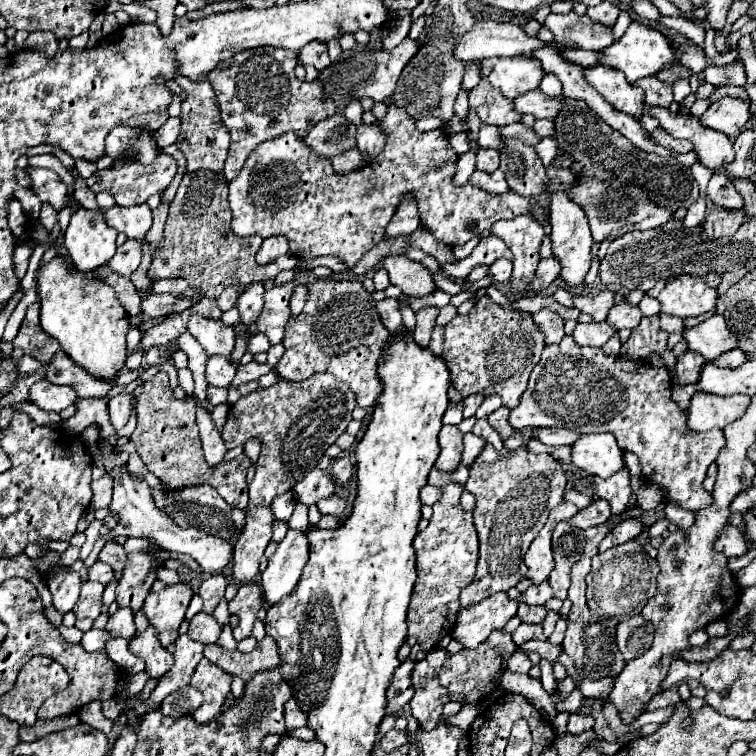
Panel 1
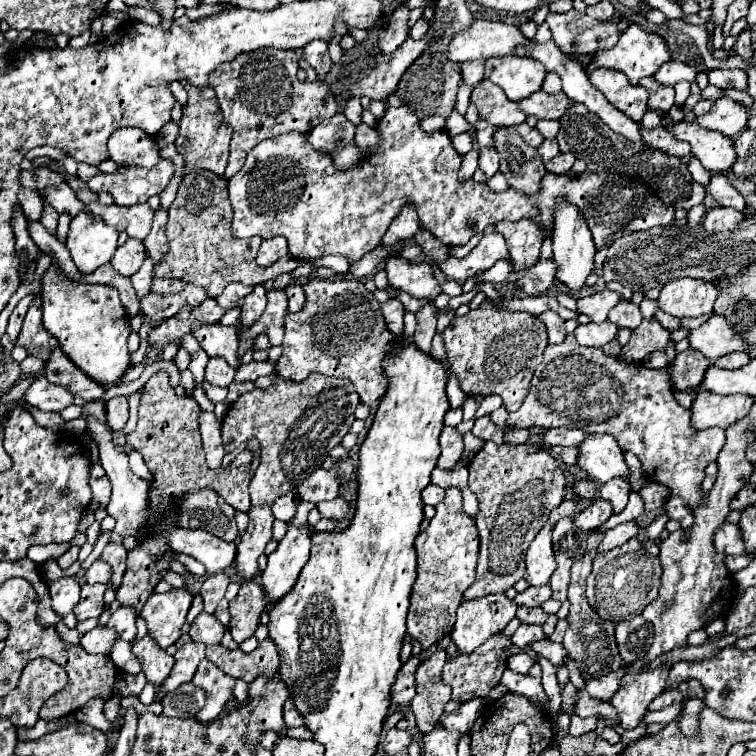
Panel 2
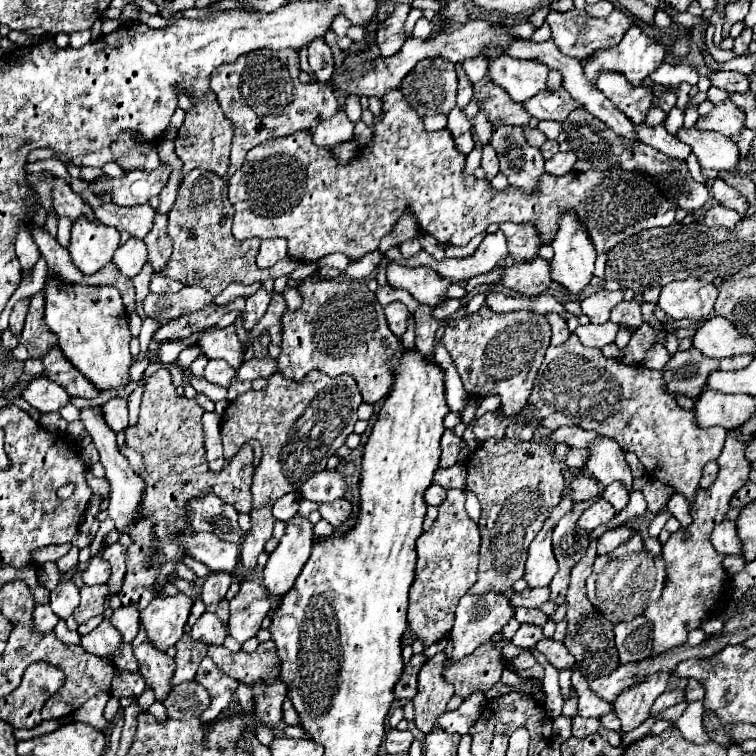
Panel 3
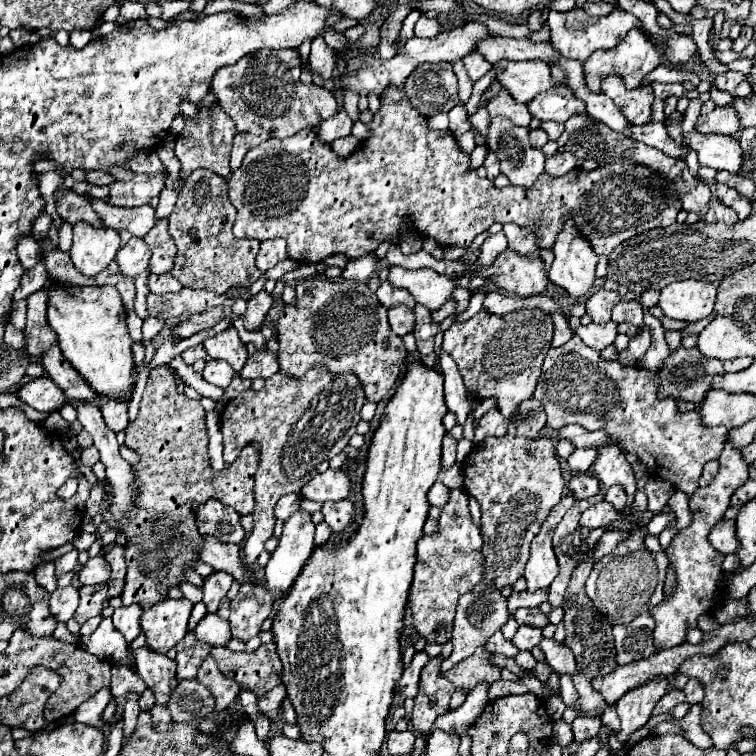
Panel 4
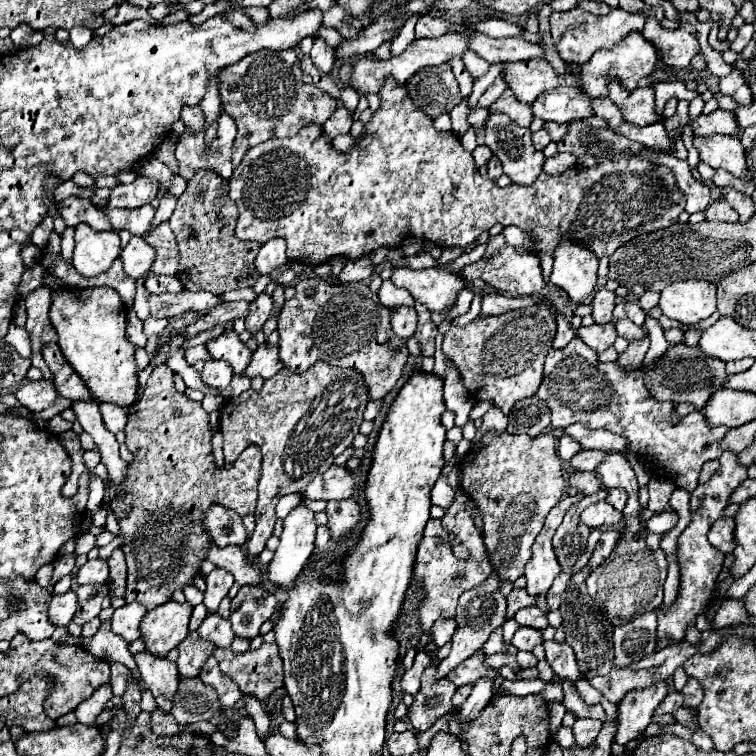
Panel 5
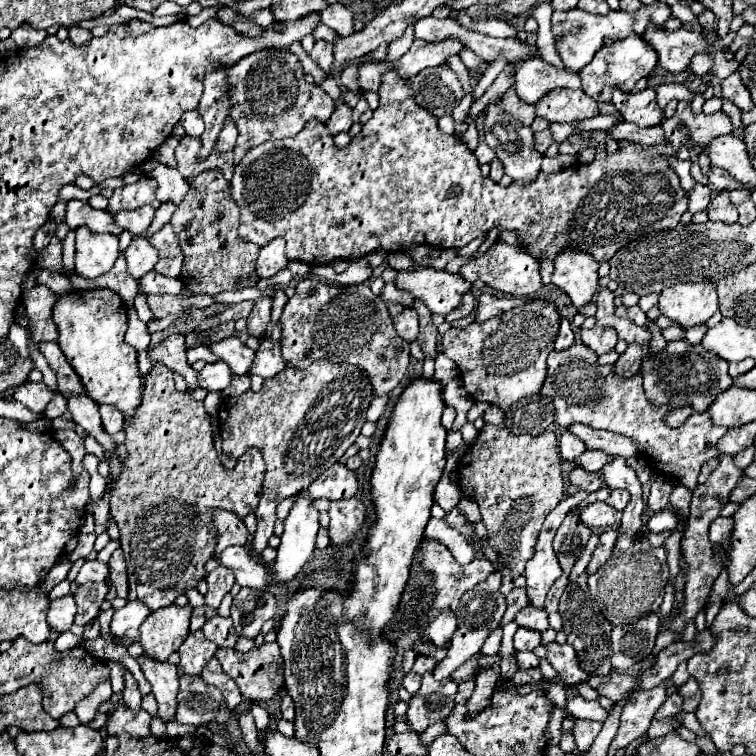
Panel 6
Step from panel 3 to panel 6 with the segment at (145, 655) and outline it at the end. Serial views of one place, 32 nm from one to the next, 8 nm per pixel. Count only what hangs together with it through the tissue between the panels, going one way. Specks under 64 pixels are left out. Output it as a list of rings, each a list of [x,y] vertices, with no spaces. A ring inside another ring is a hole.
[[[140,656],[138,658],[146,680],[152,686],[152,694],[158,700],[158,718],[162,722],[174,720],[178,708],[178,672],[176,666],[168,662],[156,662],[152,658]]]

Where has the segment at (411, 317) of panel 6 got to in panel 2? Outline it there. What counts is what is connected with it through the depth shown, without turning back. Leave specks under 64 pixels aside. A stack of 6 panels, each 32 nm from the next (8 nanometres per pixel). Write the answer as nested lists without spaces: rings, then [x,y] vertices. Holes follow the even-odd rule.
[[[388,300],[388,302],[382,304],[382,312],[384,312],[384,320],[386,320],[388,330],[394,336],[402,336],[402,332],[404,332],[404,312],[406,312],[402,302],[400,300]]]

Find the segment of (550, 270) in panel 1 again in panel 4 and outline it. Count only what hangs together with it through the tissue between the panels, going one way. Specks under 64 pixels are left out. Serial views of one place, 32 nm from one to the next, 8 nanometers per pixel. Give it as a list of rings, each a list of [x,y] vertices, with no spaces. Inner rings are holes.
[[[506,248],[490,268],[472,266],[468,272],[470,276],[488,278],[498,288],[518,296],[534,296],[548,286],[548,276],[540,256],[520,256],[510,248]]]

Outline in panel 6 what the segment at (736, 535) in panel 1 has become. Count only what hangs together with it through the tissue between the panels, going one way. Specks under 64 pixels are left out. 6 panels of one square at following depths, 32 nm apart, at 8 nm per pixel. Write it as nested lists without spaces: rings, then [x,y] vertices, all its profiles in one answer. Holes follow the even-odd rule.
[[[718,516],[718,518],[710,524],[710,542],[712,542],[714,546],[722,546],[722,544],[730,538],[732,526],[734,526],[734,520],[732,520],[732,518],[722,518],[722,516]]]

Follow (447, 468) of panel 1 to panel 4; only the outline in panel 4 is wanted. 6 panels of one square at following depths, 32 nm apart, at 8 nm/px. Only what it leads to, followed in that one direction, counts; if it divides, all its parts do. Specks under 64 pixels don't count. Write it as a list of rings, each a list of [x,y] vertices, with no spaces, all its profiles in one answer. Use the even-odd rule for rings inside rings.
[[[450,436],[444,438],[444,448],[442,448],[442,466],[450,468],[456,462],[456,440],[452,440]]]

